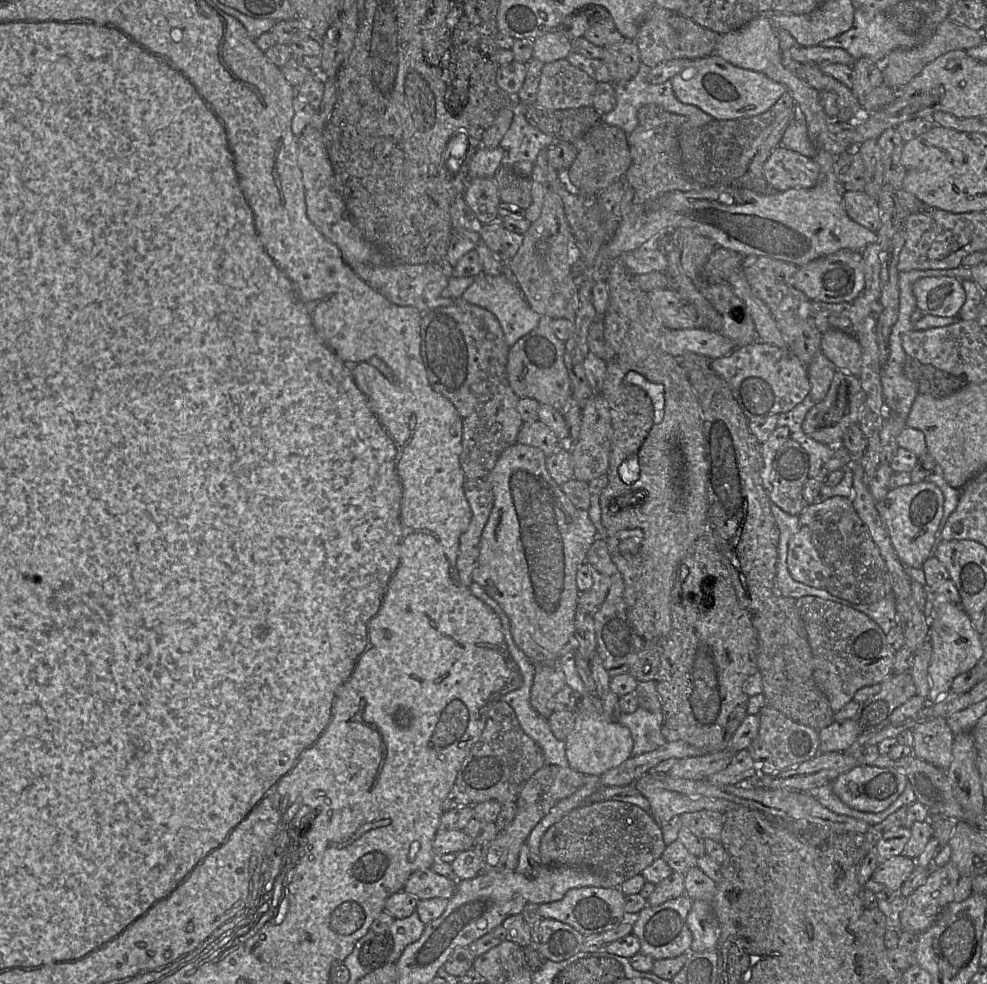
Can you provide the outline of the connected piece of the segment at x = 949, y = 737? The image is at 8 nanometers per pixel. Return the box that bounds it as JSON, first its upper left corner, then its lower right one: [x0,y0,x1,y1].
[911,717,954,770]

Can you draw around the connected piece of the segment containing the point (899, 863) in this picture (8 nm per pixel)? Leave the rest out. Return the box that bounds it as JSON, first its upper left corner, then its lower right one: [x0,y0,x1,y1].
[872,855,917,893]

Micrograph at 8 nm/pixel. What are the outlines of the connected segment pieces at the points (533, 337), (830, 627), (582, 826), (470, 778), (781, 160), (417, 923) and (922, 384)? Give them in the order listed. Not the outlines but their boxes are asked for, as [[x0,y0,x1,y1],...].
[[507,316,573,412],[796,596,894,712],[540,800,666,888],[455,700,544,805],[763,145,820,191],[386,911,425,963],[903,356,969,398]]

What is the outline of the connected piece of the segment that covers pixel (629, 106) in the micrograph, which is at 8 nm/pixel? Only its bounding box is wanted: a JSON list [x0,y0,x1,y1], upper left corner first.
[603,64,714,134]

